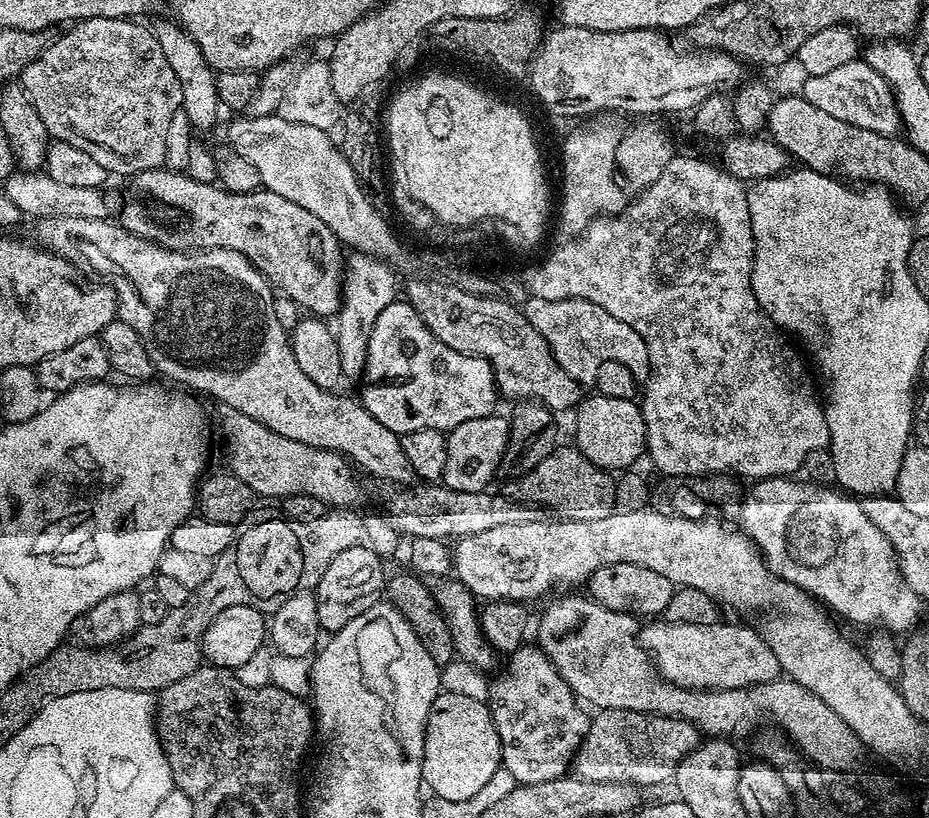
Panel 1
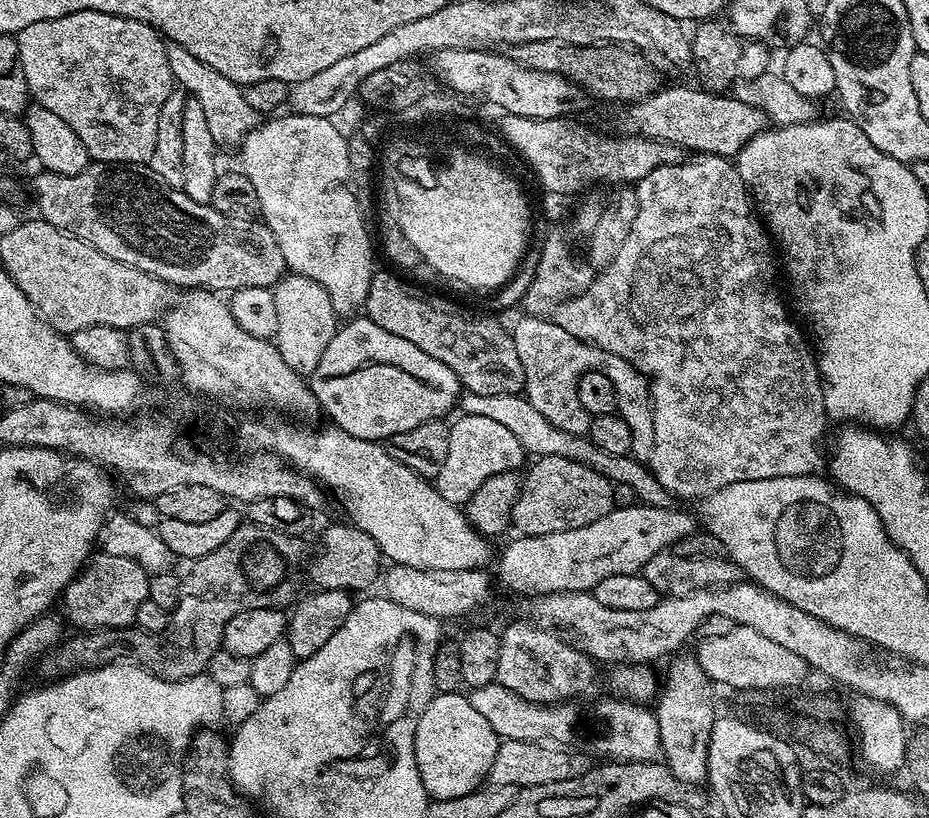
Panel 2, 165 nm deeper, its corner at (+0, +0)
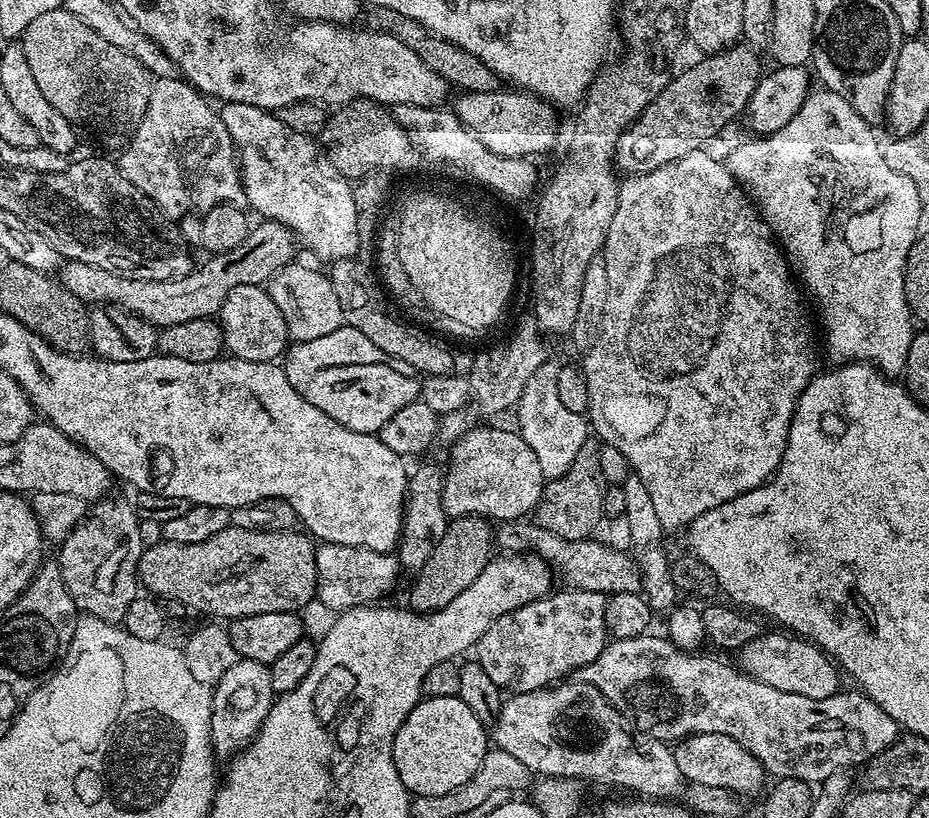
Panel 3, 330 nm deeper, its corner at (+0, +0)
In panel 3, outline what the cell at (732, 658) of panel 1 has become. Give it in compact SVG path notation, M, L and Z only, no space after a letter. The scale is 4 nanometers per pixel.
M772 630L765 631L764 635L759 636L758 638L754 638L754 642L750 642L745 645L744 648L739 649L738 656L740 656L740 660L738 659L738 664L743 671L747 672L749 676L752 677L753 680L757 680L758 682L766 682L766 686L774 686L778 690L782 690L783 692L793 692L794 694L806 694L806 698L830 698L834 693L841 691L842 684L840 684L840 676L842 677L842 672L839 667L834 663L832 656L825 651L823 647L817 646L811 639L801 638L796 634L789 634L787 631L778 630L782 632L772 632Z

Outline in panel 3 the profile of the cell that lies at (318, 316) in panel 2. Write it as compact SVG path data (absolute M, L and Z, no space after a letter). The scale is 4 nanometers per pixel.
M299 262L288 264L268 281L266 291L274 298L274 306L282 310L286 330L293 341L310 342L345 327L342 306L338 306L338 294L334 294L331 279L316 268L307 268Z

